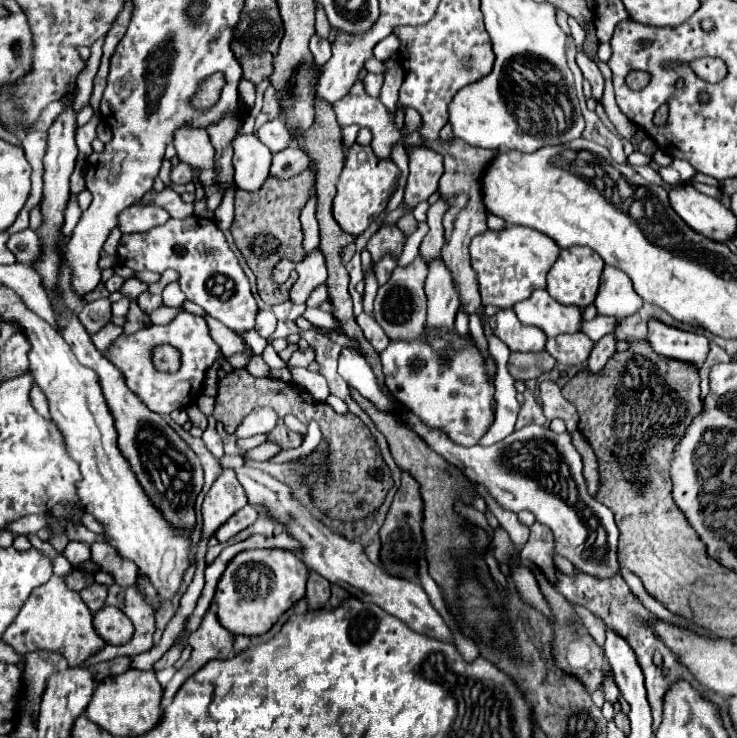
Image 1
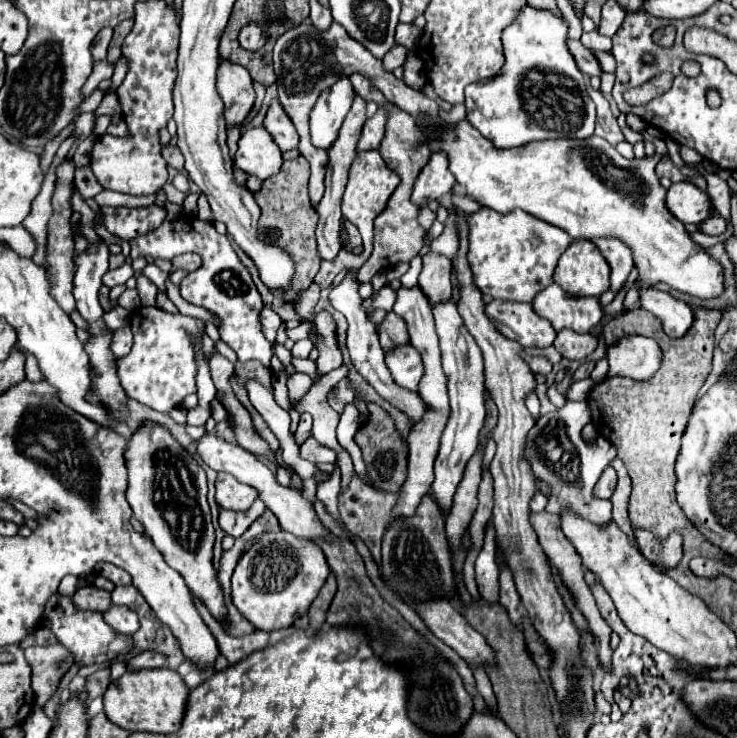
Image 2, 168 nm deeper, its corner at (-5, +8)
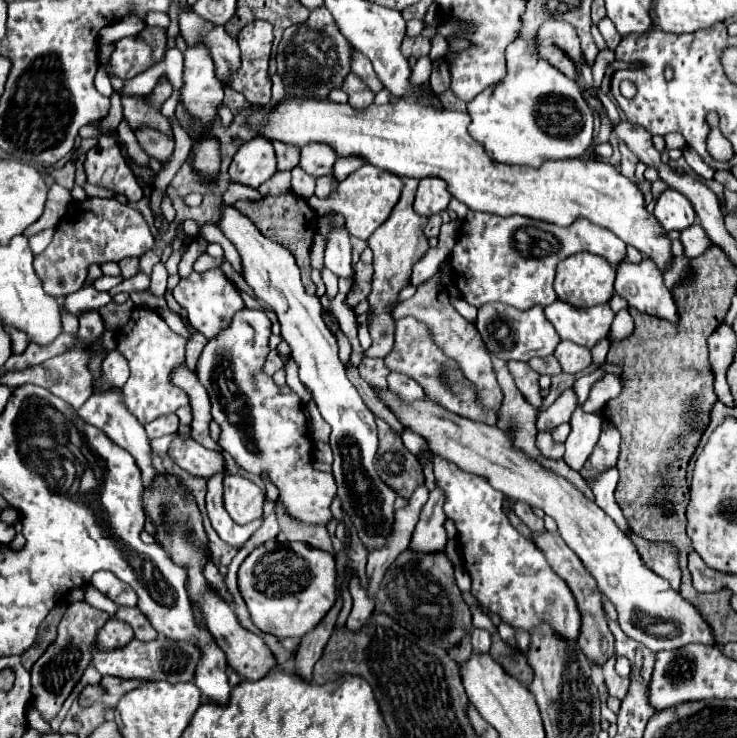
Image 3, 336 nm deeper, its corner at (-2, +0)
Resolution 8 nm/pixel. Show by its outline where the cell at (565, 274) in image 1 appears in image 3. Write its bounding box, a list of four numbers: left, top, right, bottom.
[554,252,616,308]

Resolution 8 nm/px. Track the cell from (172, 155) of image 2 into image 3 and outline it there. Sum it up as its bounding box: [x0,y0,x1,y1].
[134,126,174,162]

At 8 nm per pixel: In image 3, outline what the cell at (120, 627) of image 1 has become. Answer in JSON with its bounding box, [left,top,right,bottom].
[96,618,134,650]

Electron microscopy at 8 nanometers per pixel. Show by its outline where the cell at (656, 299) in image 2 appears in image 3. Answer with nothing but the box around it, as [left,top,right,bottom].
[616,258,678,322]

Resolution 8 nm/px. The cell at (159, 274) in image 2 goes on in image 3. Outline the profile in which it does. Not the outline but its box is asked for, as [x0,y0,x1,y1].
[64,286,112,316]

